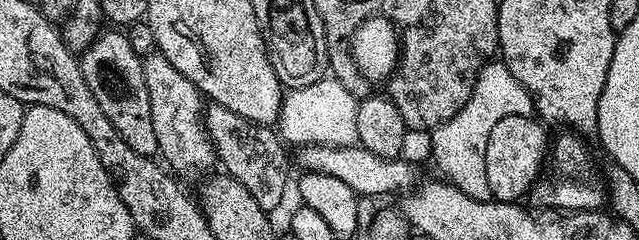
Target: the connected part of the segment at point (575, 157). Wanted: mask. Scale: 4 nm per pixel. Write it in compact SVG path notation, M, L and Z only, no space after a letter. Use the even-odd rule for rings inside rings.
M567 133L571 135L554 136L553 146L549 151L549 167L552 167L555 172L552 175L544 174L542 177L536 179L533 188L533 196L543 207L560 207L564 213L572 211L598 211L605 203L605 179L601 174L601 167L595 164L595 159L591 156L591 151L587 148L587 143L582 134Z

